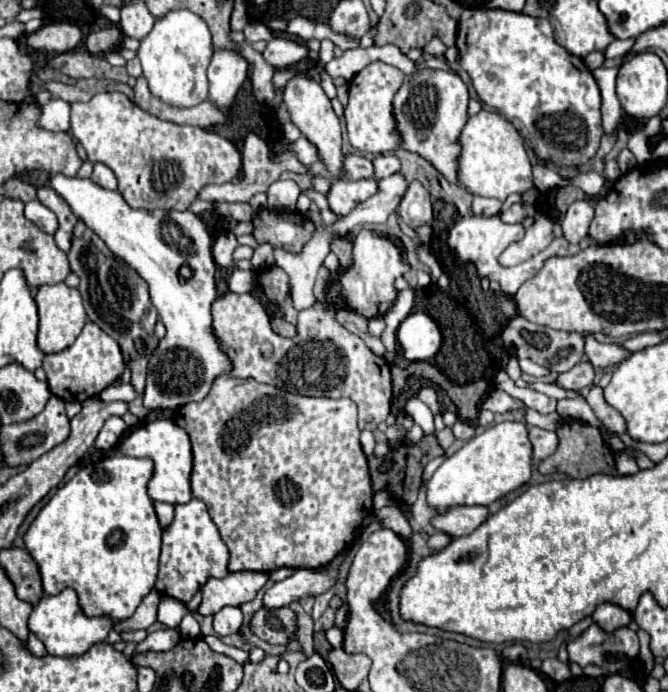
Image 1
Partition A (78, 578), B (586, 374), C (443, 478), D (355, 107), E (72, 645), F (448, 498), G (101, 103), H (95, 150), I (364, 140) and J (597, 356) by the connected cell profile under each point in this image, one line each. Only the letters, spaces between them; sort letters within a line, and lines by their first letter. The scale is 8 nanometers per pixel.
A
B
C F
D I
E
G H
J

